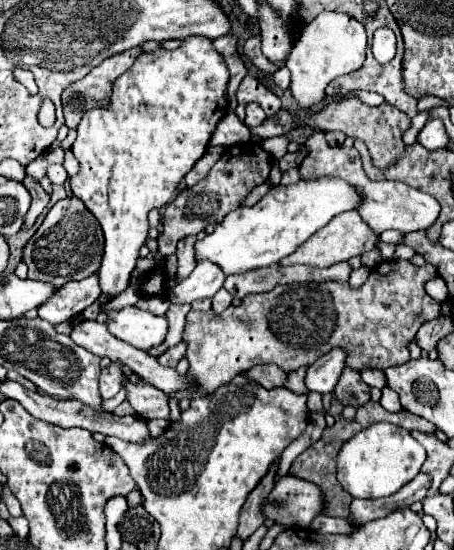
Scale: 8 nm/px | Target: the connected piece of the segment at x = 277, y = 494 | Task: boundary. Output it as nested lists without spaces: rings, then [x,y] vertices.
[[[283,476],[267,498],[265,516],[287,528],[307,528],[313,516],[321,514],[321,508],[323,496],[315,484]]]

